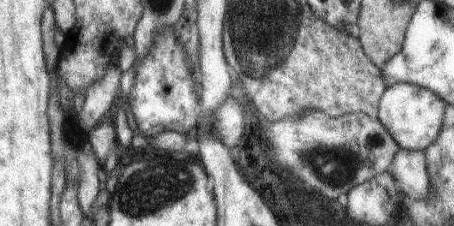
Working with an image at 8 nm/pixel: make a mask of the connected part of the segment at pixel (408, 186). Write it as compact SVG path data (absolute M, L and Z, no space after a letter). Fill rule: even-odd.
M406 148L396 150L390 164L390 176L398 182L400 190L406 194L408 200L428 198L432 194L426 166L428 164L424 152L406 150Z

